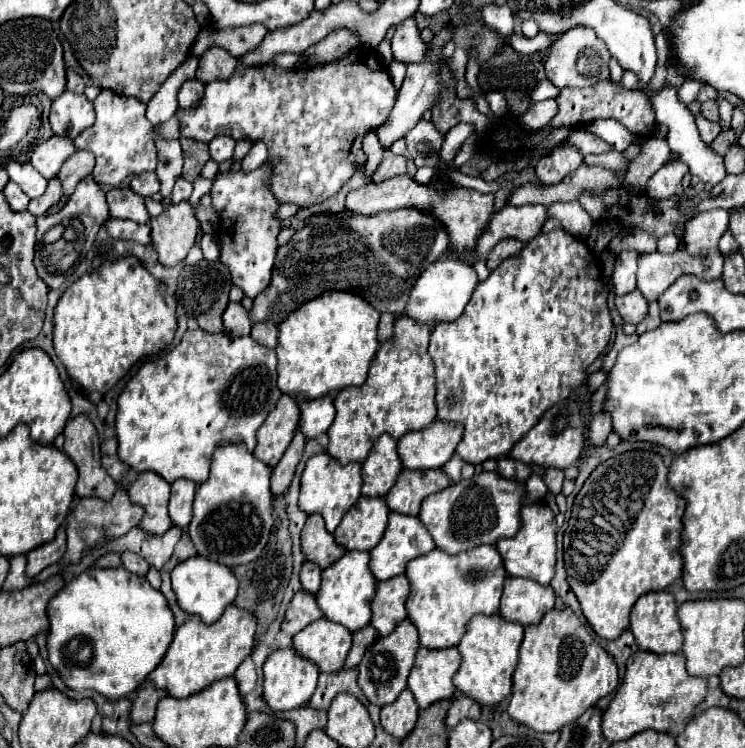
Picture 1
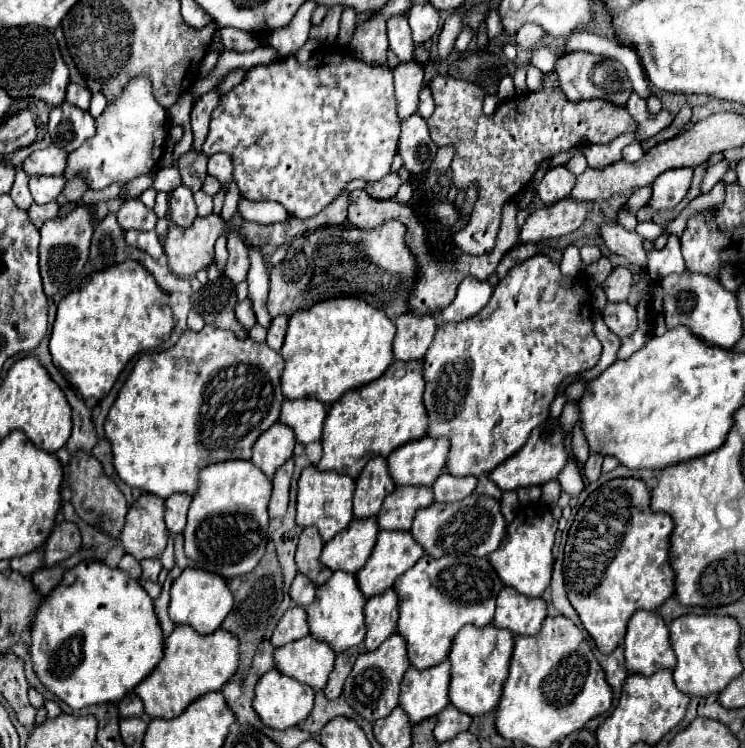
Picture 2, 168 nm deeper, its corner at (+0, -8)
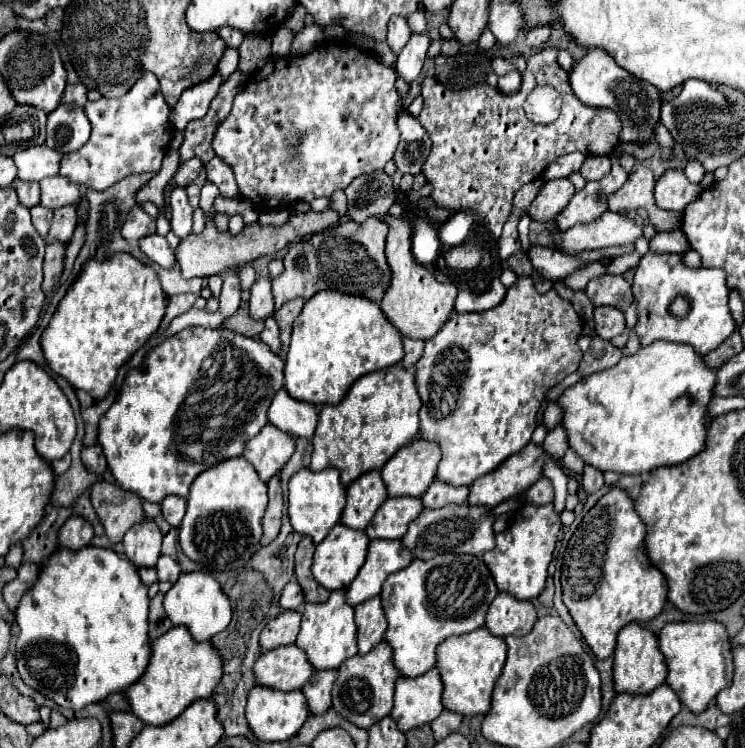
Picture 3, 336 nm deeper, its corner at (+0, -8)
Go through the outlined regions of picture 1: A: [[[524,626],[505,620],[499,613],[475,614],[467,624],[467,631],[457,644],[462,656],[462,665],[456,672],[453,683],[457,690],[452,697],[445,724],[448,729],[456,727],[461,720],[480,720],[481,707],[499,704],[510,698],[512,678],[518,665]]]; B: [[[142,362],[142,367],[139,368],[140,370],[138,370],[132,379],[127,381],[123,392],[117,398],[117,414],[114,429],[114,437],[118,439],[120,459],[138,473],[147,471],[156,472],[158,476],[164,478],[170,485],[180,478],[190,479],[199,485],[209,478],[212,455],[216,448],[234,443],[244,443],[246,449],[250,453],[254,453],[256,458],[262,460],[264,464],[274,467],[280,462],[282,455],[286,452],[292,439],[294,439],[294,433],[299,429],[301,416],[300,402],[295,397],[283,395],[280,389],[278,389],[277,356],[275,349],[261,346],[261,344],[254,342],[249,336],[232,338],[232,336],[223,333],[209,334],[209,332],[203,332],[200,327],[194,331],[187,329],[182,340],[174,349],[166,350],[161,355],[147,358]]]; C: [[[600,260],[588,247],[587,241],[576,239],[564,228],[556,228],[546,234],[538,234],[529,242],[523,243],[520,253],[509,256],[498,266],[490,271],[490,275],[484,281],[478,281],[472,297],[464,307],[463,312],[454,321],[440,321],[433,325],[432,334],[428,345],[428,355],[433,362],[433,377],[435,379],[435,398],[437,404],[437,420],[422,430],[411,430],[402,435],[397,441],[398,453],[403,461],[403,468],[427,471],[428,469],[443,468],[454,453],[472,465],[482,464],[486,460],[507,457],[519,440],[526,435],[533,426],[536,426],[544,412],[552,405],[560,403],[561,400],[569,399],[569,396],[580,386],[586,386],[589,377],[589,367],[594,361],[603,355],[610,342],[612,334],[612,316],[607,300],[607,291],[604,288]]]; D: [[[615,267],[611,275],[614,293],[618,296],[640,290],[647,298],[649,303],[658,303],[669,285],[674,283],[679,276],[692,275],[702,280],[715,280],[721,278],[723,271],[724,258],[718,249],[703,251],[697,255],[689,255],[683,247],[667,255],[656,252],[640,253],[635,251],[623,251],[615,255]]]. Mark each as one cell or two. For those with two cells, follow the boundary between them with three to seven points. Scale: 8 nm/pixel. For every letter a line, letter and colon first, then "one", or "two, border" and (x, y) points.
A: two, border (457, 690), (465, 693), (481, 706)
B: two, border (283, 395), (277, 400), (275, 406), (259, 426), (256, 432), (253, 452)
C: two, border (437, 419), (459, 422), (462, 425), (463, 432), (456, 444), (456, 452)
D: two, border (641, 255), (636, 271), (637, 289)

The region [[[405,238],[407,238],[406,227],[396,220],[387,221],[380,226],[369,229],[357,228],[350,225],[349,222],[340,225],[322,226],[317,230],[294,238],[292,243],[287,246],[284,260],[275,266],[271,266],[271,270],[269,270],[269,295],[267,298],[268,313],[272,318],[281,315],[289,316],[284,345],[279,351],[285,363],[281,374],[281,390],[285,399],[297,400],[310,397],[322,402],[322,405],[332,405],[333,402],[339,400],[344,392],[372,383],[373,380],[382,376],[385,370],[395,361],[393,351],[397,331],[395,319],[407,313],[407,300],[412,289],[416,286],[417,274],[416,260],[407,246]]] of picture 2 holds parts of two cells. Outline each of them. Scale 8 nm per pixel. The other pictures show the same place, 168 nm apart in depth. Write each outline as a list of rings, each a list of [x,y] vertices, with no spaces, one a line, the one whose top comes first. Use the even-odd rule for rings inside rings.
[[[396,220],[384,222],[369,229],[357,228],[349,222],[340,225],[322,226],[305,235],[294,238],[287,246],[286,257],[269,270],[268,313],[276,316],[295,314],[298,309],[334,297],[352,297],[364,300],[373,308],[387,313],[395,321],[407,313],[407,300],[416,286],[416,260],[407,246],[407,231],[404,224]]]
[[[334,297],[312,307],[298,309],[289,316],[284,345],[279,351],[285,363],[281,374],[283,396],[289,400],[310,397],[322,405],[332,405],[344,392],[372,383],[395,361],[393,344],[396,331],[395,321],[387,313],[358,298]]]

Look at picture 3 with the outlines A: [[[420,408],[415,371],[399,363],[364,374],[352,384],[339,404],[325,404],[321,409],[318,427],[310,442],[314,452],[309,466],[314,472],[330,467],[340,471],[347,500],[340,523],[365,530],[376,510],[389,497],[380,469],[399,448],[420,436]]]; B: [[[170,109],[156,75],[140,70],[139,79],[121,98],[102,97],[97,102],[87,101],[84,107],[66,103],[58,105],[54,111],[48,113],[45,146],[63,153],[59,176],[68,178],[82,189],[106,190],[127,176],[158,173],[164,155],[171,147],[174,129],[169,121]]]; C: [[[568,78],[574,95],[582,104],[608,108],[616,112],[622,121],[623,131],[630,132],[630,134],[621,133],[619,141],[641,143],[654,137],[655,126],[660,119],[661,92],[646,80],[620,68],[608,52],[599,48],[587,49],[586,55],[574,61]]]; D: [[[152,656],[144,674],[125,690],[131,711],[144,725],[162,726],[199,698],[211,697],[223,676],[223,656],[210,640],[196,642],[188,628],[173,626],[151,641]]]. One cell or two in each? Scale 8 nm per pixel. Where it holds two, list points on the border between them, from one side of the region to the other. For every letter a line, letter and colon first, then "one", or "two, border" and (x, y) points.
A: two, border (379, 469), (375, 468), (365, 471), (346, 487)
B: two, border (83, 107), (82, 109), (90, 124), (89, 138), (74, 151), (63, 154)
C: one
D: one

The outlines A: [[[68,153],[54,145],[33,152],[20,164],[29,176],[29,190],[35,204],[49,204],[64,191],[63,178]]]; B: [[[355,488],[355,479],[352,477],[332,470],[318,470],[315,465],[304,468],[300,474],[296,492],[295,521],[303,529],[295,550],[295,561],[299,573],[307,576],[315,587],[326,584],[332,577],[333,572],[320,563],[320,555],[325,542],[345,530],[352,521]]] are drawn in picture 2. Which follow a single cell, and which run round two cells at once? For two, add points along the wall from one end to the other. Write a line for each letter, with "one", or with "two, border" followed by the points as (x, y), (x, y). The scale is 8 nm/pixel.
A: two, border (62, 176), (32, 175), (29, 177)
B: two, border (303, 528), (314, 526), (324, 542)

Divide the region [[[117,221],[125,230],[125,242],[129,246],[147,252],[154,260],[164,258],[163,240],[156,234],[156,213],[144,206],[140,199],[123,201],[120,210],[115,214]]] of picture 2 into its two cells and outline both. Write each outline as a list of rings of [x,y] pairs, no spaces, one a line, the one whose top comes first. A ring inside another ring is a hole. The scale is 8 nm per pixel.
[[[140,199],[123,201],[115,216],[120,228],[125,231],[155,231],[159,220],[156,213],[144,206]]]
[[[125,231],[124,236],[129,246],[147,252],[154,260],[164,258],[163,240],[158,238],[156,231]]]

